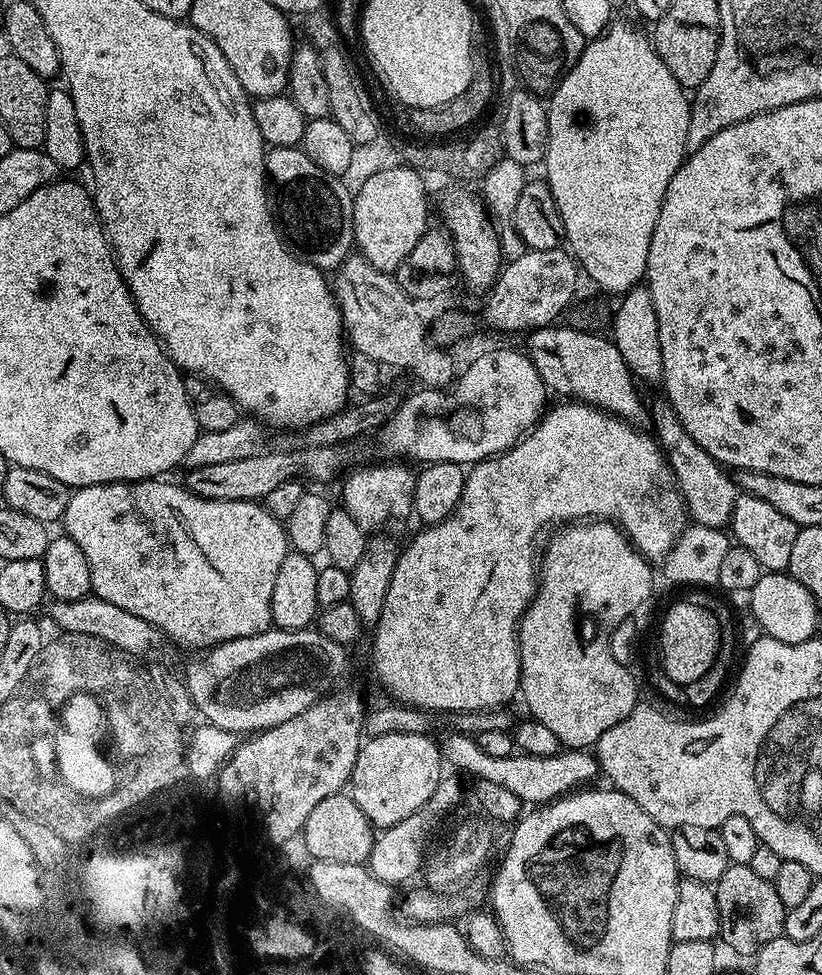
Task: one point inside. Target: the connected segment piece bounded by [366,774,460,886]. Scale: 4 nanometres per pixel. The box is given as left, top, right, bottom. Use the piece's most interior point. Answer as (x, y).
(398, 852)

